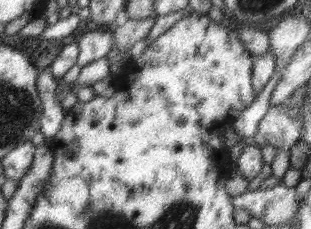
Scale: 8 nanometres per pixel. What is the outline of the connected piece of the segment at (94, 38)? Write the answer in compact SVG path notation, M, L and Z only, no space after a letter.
M113 27L98 28L83 34L77 42L79 54L76 64L83 67L95 60L105 58L112 50L113 35Z

